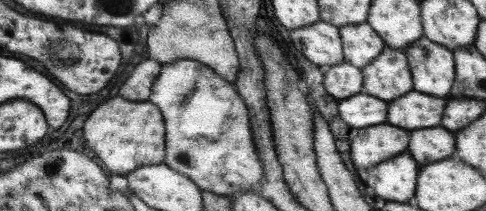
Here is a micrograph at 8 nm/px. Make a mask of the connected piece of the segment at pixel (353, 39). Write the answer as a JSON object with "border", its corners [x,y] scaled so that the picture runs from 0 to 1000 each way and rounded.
{"border":[[[755,104],[702,128],[700,156],[708,199],[710,294],[739,327],[757,318],[792,237],[792,194]]]}

